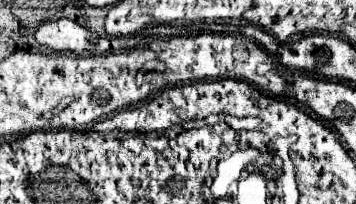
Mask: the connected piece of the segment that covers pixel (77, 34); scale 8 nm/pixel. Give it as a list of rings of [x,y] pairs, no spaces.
[[[60,19],[60,21],[40,25],[36,31],[36,41],[52,47],[54,51],[70,51],[78,55],[92,49],[96,49],[98,53],[104,53],[112,47],[108,39],[102,39],[98,35],[92,41],[92,31],[88,31],[86,27],[70,19]]]

